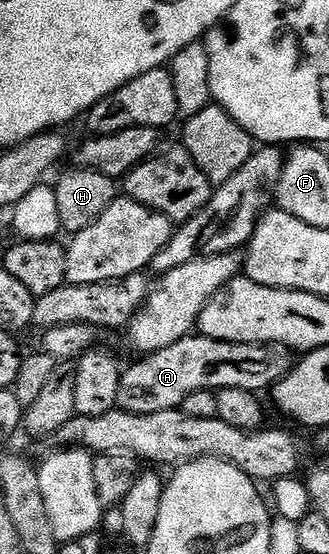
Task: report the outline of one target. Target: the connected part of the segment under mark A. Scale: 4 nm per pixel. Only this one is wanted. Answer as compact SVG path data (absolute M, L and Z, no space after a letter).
M190 334L175 342L174 345L167 346L158 352L145 354L138 364L126 367L122 371L117 391L116 407L133 415L159 414L163 410L172 408L180 409L181 403L191 394L196 392L217 392L222 388L227 390L247 390L254 394L261 394L261 391L272 389L290 372L290 353L276 346L268 344L240 344L239 342L227 342L226 340L216 340L207 338L200 334Z

